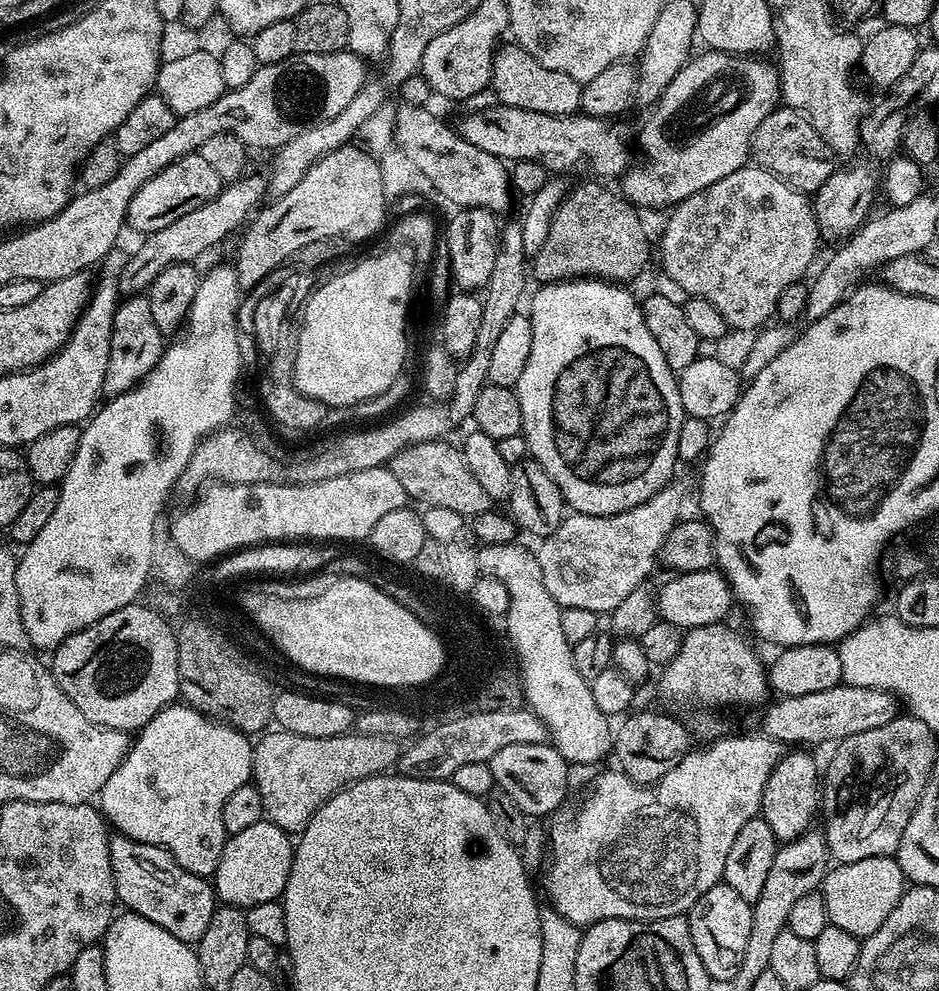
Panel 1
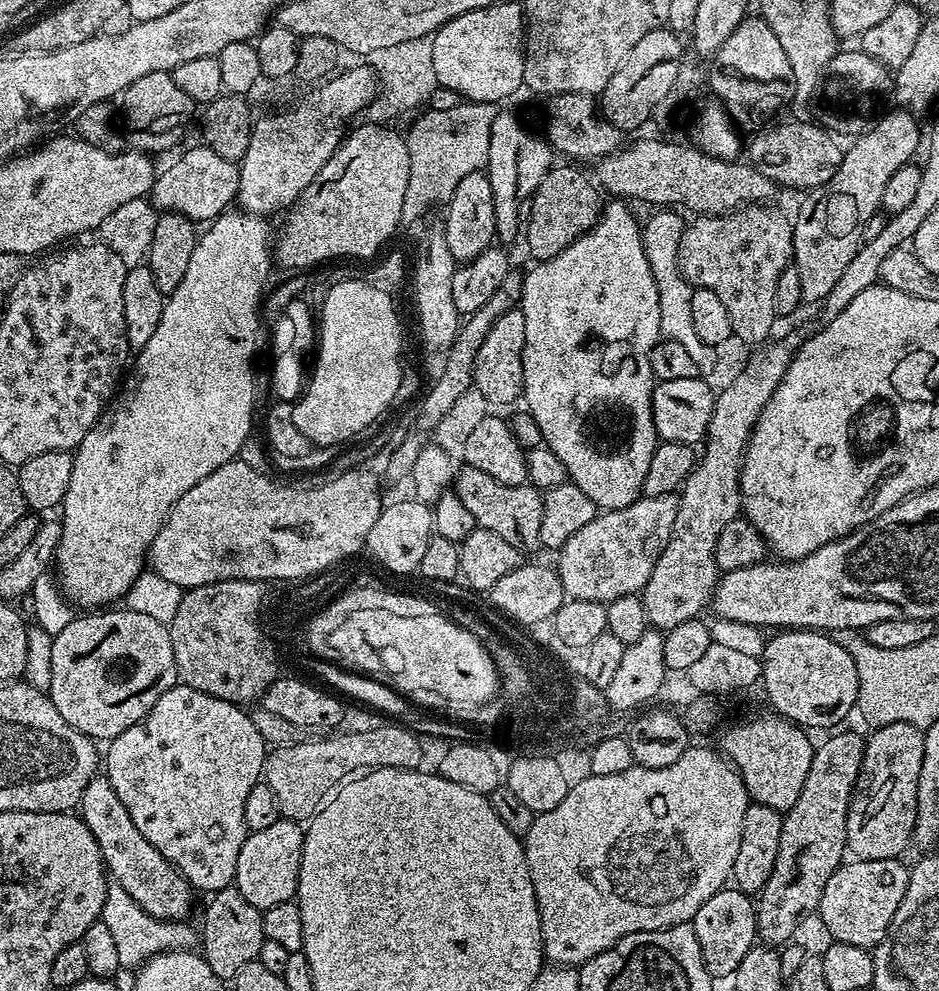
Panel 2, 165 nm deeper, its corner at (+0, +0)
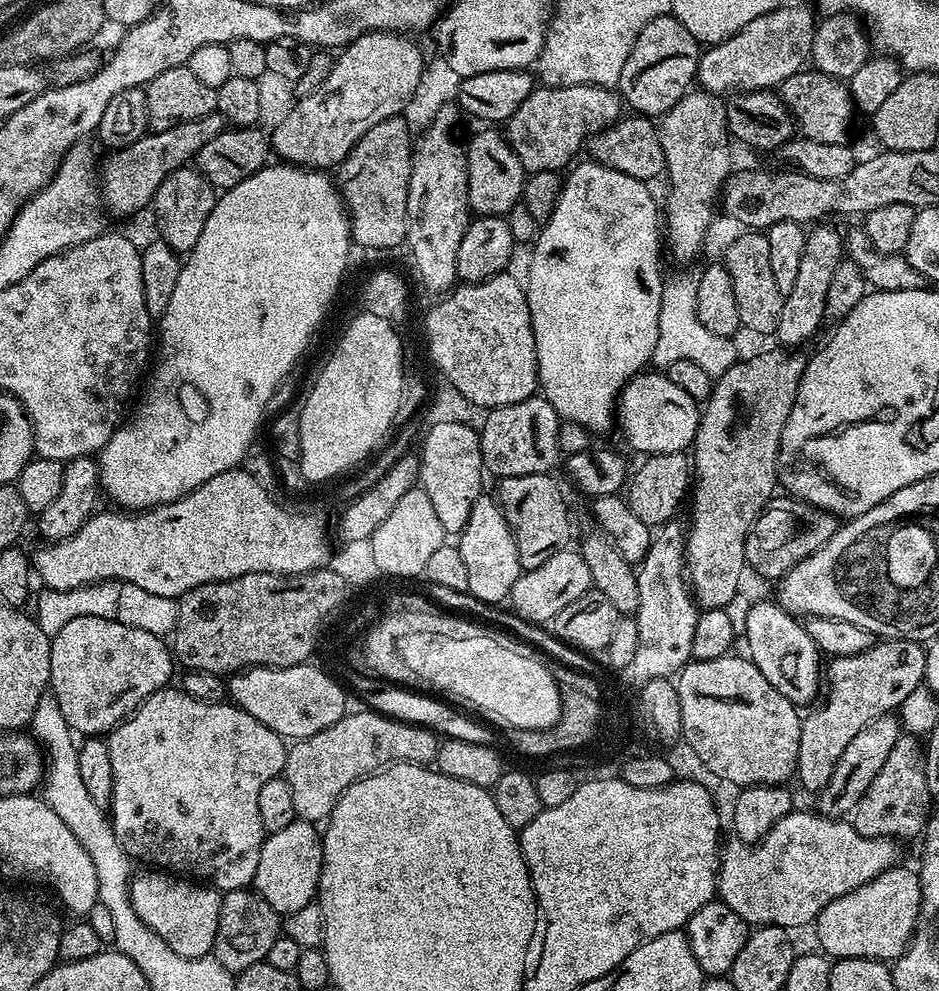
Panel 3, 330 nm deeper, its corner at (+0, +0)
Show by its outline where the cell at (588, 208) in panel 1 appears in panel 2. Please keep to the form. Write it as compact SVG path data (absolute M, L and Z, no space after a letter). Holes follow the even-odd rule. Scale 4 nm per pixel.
M568 162L560 163L545 174L531 199L533 206L526 221L526 236L528 232L528 252L536 262L554 258L554 254L566 250L566 246L570 246L578 237L584 236L600 219L602 211L602 192L594 183L593 177L589 173L588 177L580 169L583 167L573 166Z

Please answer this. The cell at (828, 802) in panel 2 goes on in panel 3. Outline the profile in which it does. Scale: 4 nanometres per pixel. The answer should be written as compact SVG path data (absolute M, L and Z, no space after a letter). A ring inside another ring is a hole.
M892 714L870 722L870 726L862 726L862 731L846 746L845 753L838 760L838 766L834 768L834 774L830 774L830 782L826 782L826 786L818 794L820 815L844 818L855 813L856 804L866 794L870 782L874 782L878 770L882 770L886 758L890 758L890 750L894 750L894 742L898 742L901 735L902 725Z

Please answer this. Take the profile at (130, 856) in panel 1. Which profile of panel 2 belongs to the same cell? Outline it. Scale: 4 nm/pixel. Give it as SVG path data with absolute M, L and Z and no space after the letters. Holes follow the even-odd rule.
M97 774L90 782L86 782L86 790L82 790L82 798L78 805L78 814L90 826L90 834L94 834L94 842L102 850L104 867L111 879L146 914L159 920L174 920L184 922L192 912L192 895L194 889L187 878L172 865L142 834L138 834L138 826L130 819L126 806L122 806L122 798L114 794L114 786L109 782L107 775Z

